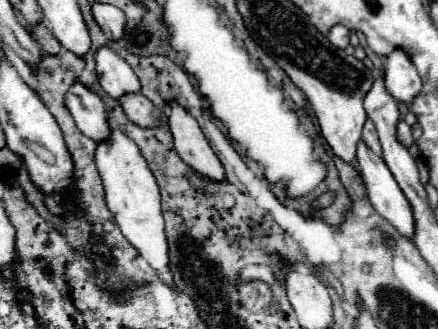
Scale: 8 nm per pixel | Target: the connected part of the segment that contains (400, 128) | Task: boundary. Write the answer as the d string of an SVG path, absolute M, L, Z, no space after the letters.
M399 121L399 125L397 125L397 139L403 147L411 147L415 143L413 135L411 135L411 127L405 121Z

